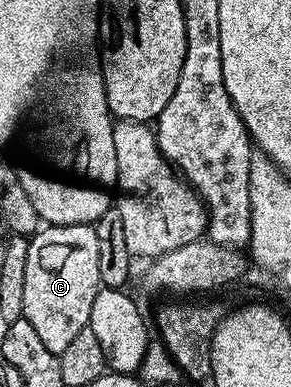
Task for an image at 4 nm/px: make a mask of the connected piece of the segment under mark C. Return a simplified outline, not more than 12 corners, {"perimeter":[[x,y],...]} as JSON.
{"perimeter":[[43,225],[22,316],[59,355],[102,286],[93,225]]}

